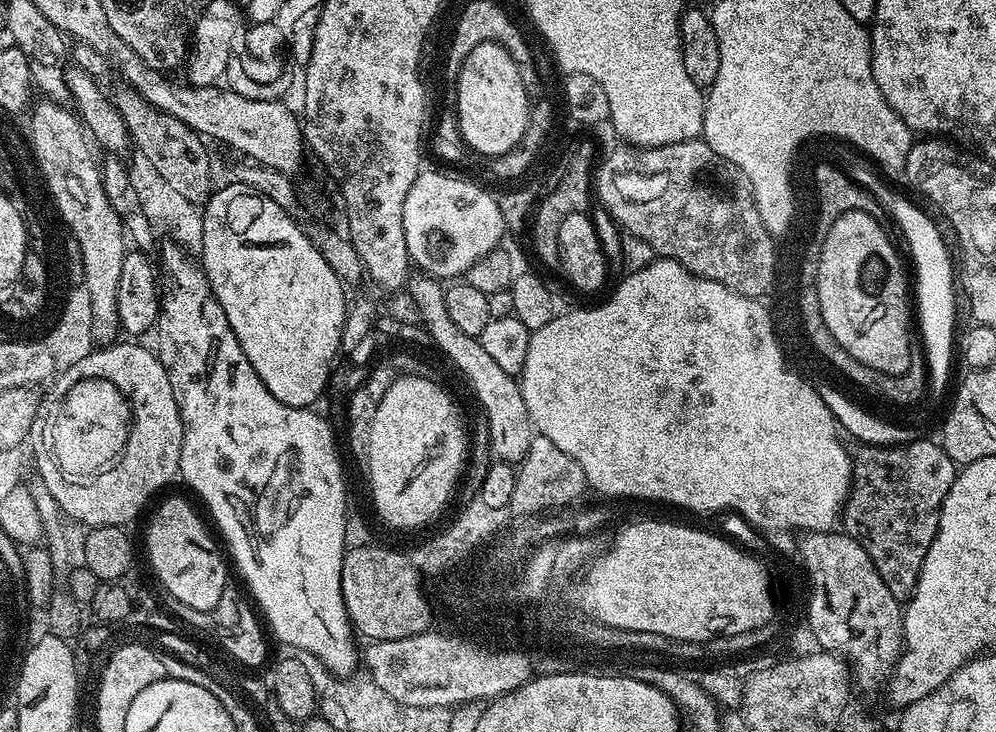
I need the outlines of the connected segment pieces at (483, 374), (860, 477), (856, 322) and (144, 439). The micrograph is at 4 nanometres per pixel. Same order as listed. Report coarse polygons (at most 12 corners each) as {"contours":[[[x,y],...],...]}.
{"contours":[[[413,271],[406,291],[447,363],[464,368],[490,452],[519,465],[534,435],[517,377],[446,311],[445,285]],[[932,440],[851,453],[842,528],[916,588],[958,466]],[[839,216],[815,284],[844,349],[902,375],[910,284],[888,230]],[[97,347],[55,377],[126,390],[126,458],[90,486],[35,460],[55,501],[88,528],[124,526],[180,471],[184,423],[159,355]]]}

